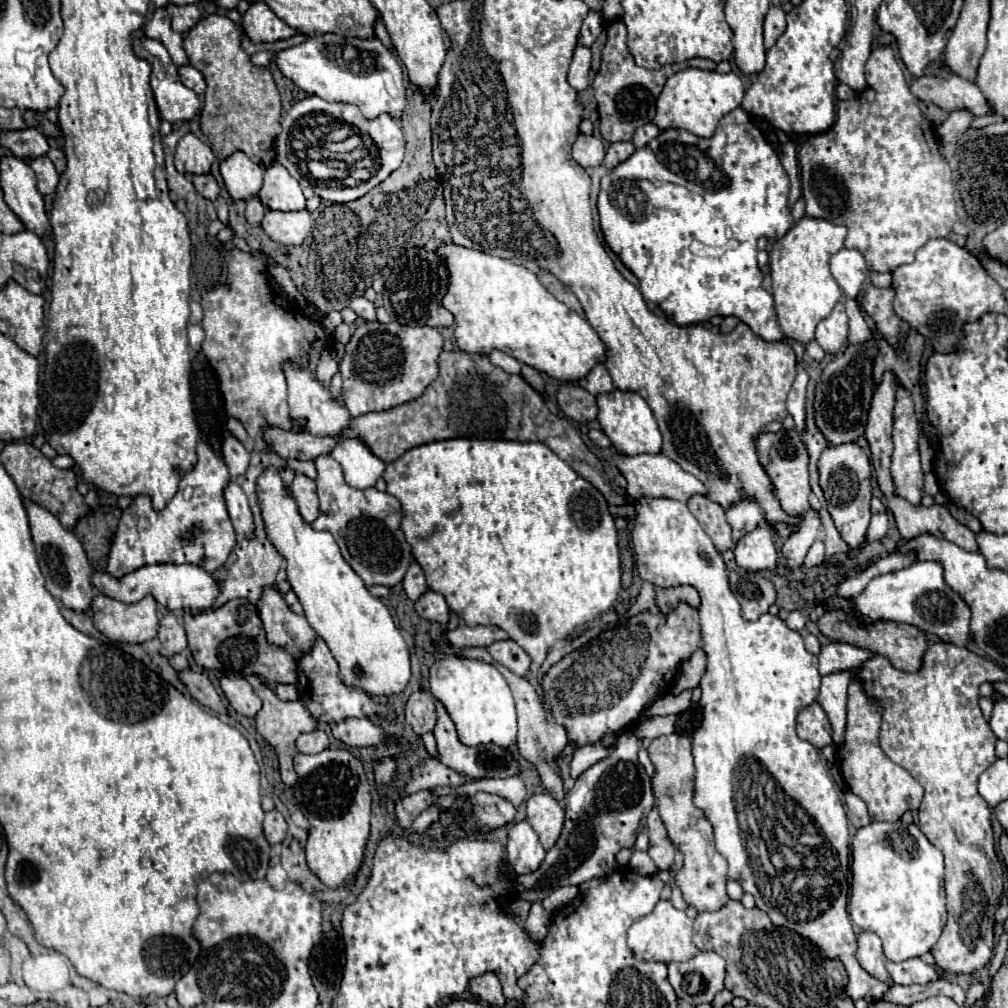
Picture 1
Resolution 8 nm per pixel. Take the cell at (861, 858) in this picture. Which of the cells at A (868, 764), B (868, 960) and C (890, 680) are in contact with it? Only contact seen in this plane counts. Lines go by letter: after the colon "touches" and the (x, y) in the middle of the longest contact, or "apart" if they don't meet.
A: touches (885, 821)
B: touches (879, 938)
C: touches (944, 883)

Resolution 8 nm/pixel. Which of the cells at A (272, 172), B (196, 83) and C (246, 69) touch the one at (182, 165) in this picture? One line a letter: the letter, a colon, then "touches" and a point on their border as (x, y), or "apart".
A: apart
B: apart
C: touches (212, 150)

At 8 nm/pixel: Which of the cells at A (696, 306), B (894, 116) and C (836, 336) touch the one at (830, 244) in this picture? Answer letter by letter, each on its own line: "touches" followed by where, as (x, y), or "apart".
A: touches (776, 314)
B: touches (833, 222)
C: touches (825, 317)

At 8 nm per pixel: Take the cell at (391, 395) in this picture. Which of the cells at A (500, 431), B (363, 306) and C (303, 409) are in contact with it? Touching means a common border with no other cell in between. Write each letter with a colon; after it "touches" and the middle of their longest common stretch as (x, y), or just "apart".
A: touches (410, 400)
B: touches (367, 320)
C: touches (347, 410)

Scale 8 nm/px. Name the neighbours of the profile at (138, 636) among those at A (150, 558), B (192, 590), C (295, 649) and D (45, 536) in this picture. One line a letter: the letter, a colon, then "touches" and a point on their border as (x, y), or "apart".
A: apart
B: touches (132, 602)
C: apart
D: touches (91, 604)

